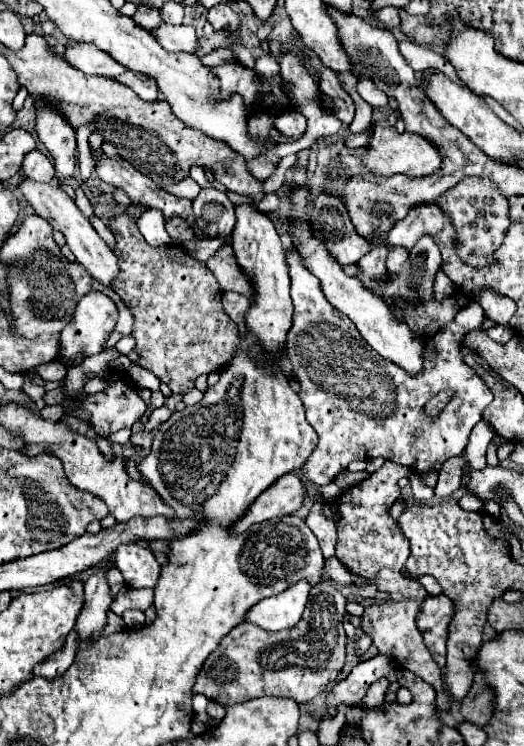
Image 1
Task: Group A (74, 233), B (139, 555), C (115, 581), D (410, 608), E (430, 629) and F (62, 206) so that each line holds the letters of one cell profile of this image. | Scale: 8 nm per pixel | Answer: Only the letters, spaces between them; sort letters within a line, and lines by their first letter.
A F
B
C
D
E

